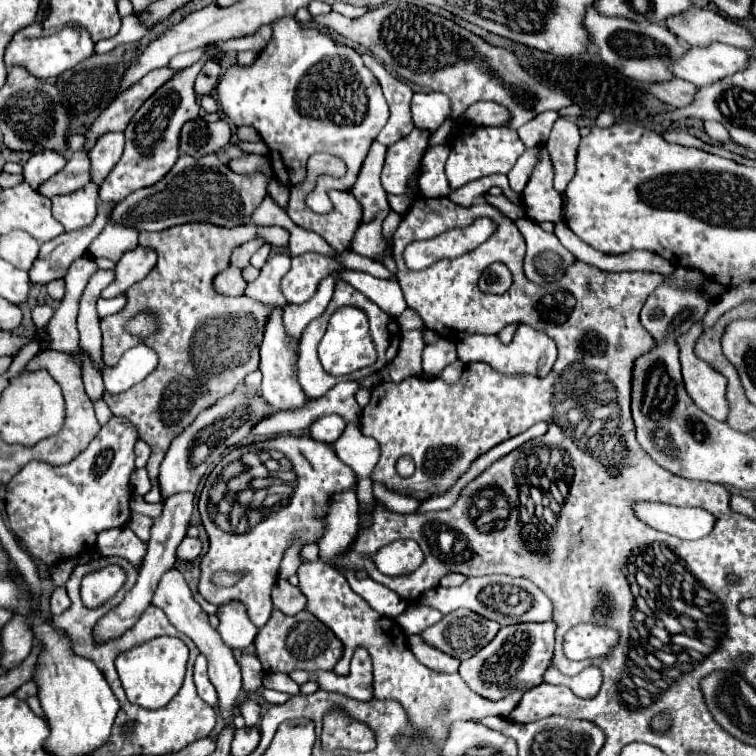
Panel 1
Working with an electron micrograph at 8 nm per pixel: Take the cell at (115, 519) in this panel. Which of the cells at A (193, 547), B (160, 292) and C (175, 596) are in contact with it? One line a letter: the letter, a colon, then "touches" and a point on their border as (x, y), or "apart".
A: apart
B: touches (130, 422)
C: apart

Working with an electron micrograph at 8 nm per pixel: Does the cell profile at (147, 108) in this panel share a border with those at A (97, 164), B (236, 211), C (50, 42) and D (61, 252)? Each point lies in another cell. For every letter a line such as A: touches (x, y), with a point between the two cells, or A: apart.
A: touches (118, 161)
B: touches (153, 184)
C: apart
D: touches (107, 201)

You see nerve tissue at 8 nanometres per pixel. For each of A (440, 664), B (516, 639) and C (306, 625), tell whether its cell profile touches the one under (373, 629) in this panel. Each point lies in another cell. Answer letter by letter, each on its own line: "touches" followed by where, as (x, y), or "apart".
A: touches (424, 664)
B: touches (483, 696)
C: touches (332, 632)

